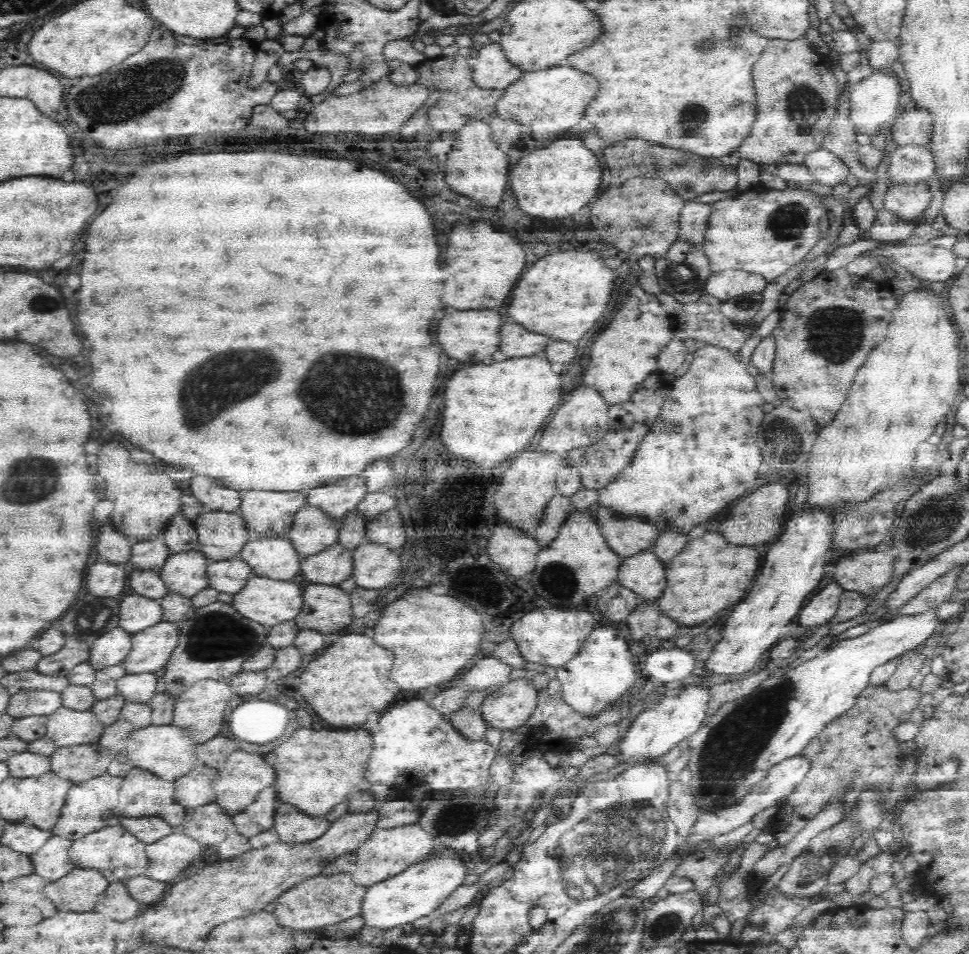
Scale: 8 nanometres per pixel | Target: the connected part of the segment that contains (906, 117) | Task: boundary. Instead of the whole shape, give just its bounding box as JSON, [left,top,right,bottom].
[890,107,936,147]

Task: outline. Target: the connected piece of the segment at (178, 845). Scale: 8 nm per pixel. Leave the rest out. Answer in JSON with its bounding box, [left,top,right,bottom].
[145,831,202,883]

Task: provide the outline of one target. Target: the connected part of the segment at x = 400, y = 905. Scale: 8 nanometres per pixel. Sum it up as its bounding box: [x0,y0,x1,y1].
[361,845,471,929]

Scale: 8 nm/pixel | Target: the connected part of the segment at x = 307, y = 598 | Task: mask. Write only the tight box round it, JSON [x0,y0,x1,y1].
[292,583,350,634]

